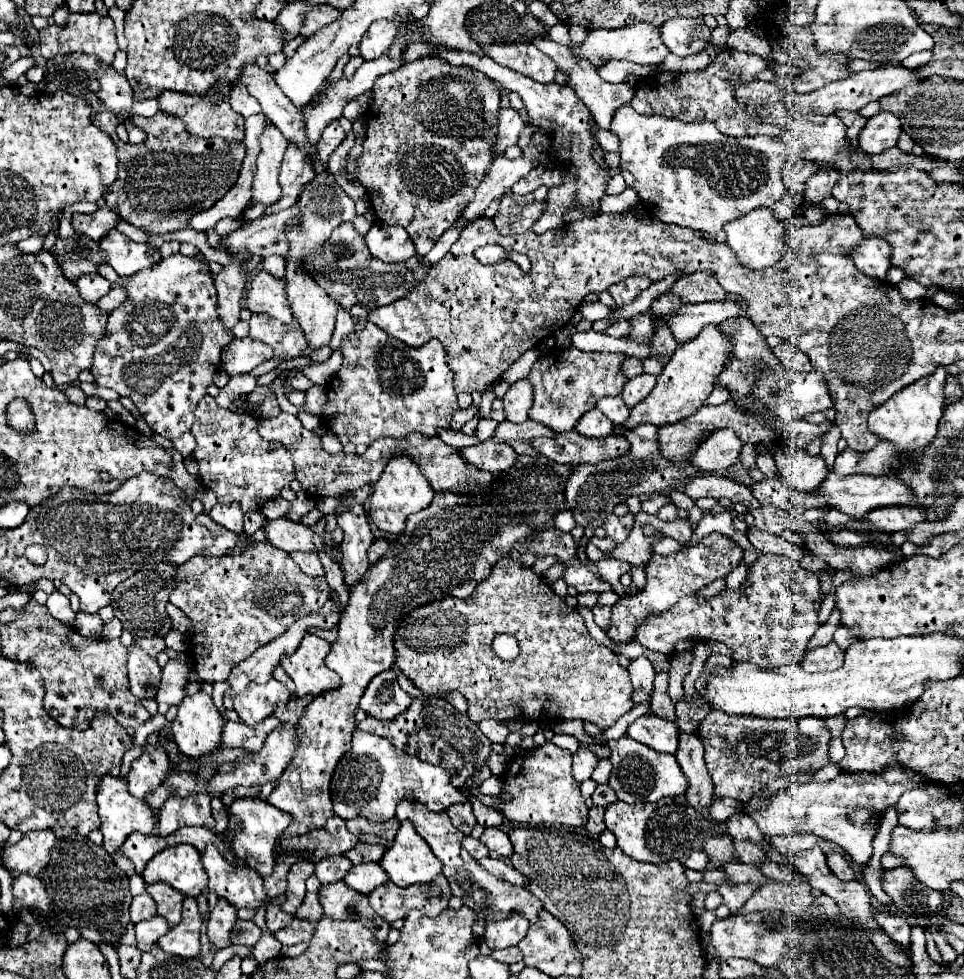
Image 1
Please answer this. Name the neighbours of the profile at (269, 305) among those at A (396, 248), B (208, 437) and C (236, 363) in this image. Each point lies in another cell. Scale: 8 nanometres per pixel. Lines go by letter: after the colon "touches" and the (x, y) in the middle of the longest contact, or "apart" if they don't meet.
A: apart
B: apart
C: apart

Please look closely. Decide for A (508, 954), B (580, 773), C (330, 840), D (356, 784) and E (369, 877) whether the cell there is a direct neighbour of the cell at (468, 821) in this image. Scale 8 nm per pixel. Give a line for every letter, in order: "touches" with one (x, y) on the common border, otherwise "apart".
A: apart
B: apart
C: apart
D: touches (456, 803)
E: apart

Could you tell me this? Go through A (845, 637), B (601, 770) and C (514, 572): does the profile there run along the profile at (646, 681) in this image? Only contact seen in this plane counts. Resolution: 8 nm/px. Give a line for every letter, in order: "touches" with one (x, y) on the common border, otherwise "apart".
A: apart
B: apart
C: touches (631, 685)

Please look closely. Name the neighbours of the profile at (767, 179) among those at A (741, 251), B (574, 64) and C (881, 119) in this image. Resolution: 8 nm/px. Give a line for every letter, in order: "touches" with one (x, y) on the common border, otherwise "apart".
A: touches (740, 217)
B: touches (614, 111)
C: apart

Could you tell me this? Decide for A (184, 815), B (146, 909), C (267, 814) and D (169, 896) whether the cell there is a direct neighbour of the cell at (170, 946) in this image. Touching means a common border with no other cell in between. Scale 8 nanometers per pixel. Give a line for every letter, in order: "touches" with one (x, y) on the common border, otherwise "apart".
A: apart
B: apart
C: apart
D: touches (181, 913)

